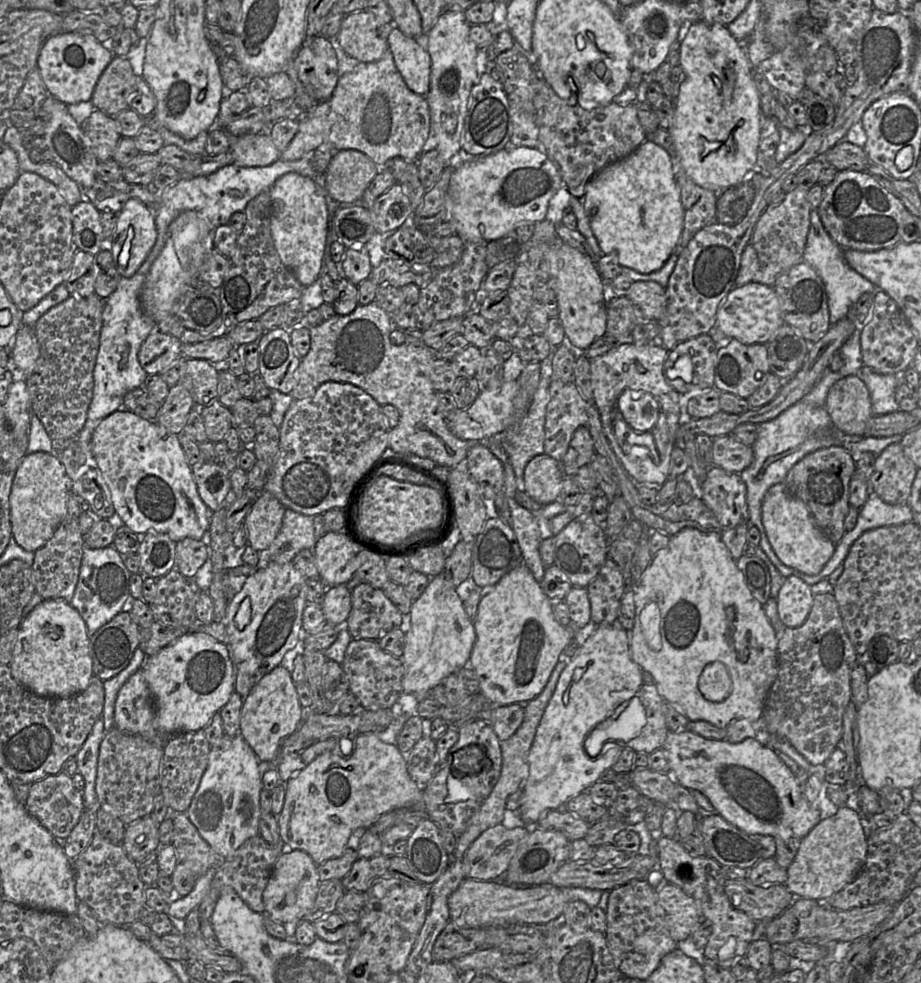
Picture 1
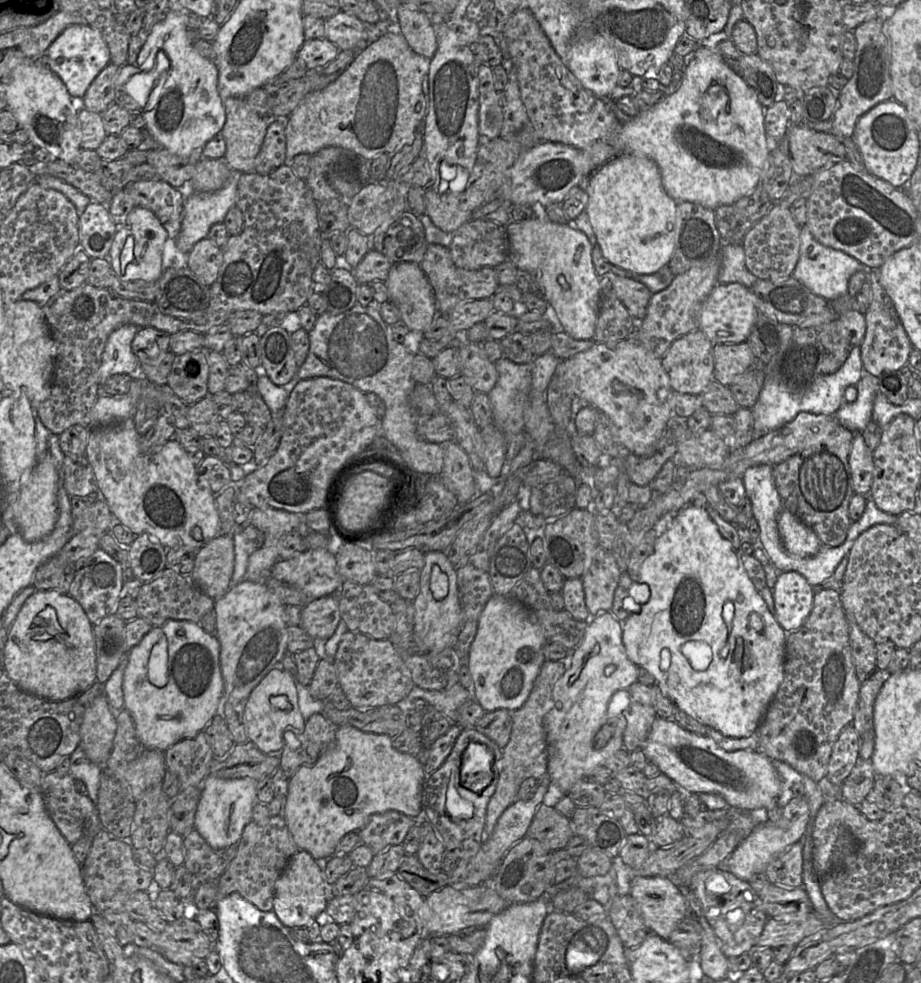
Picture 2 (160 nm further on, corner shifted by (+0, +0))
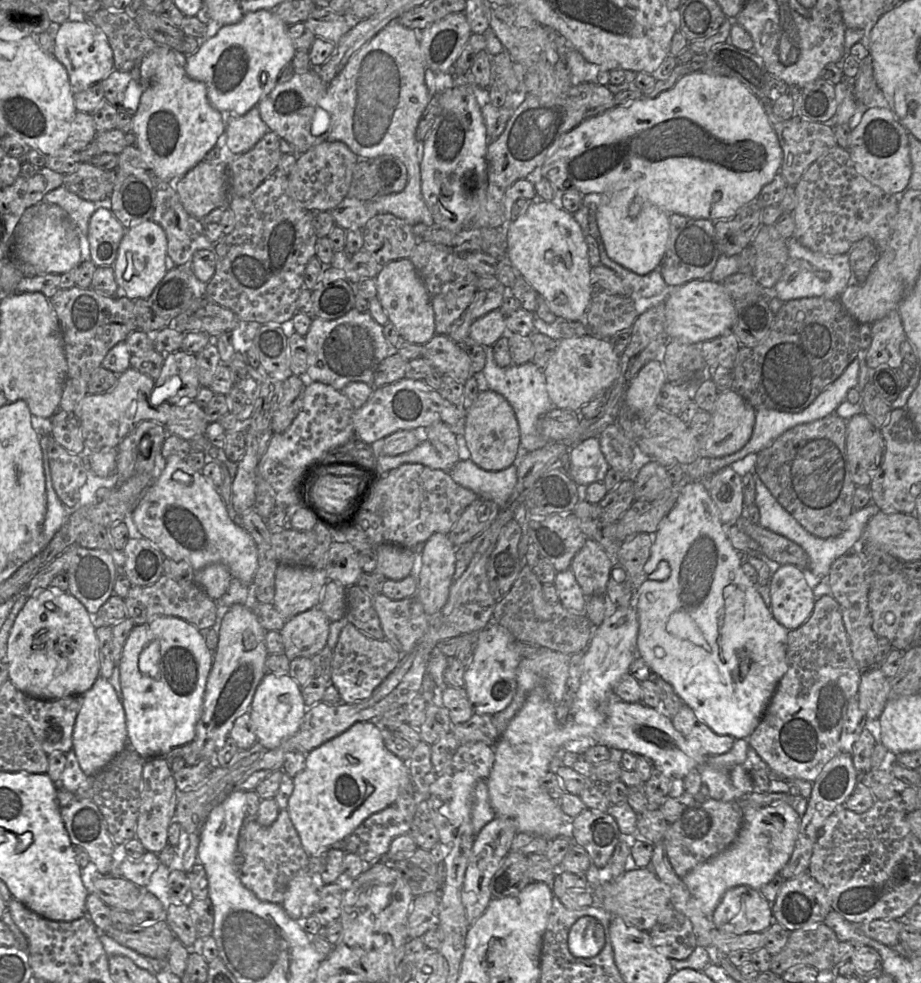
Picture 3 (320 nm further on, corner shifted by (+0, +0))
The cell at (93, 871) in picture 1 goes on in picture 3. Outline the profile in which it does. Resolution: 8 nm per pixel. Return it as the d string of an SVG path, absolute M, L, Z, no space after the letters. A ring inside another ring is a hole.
M122 847L115 849L112 868L107 875L125 878L140 887L146 887L160 864L158 854L146 851L139 859L128 859Z

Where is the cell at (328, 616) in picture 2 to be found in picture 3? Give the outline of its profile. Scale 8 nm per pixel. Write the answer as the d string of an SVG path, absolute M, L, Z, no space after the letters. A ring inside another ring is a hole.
M313 607L286 620L279 631L284 654L290 659L312 658L326 645L330 621L319 607Z

